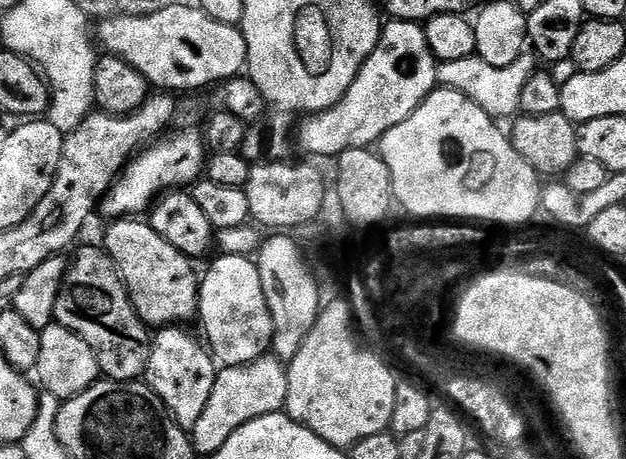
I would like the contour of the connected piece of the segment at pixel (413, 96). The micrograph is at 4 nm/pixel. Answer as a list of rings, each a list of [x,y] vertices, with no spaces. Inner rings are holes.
[[[389,19],[381,27],[378,42],[358,70],[350,90],[346,90],[346,94],[333,108],[305,115],[299,121],[300,129],[294,132],[295,143],[297,140],[304,152],[313,152],[316,156],[332,156],[331,158],[339,158],[351,148],[372,148],[391,128],[398,126],[398,122],[406,122],[406,118],[410,118],[416,107],[434,91],[438,84],[437,67],[436,55],[426,42],[423,27],[410,20]]]

